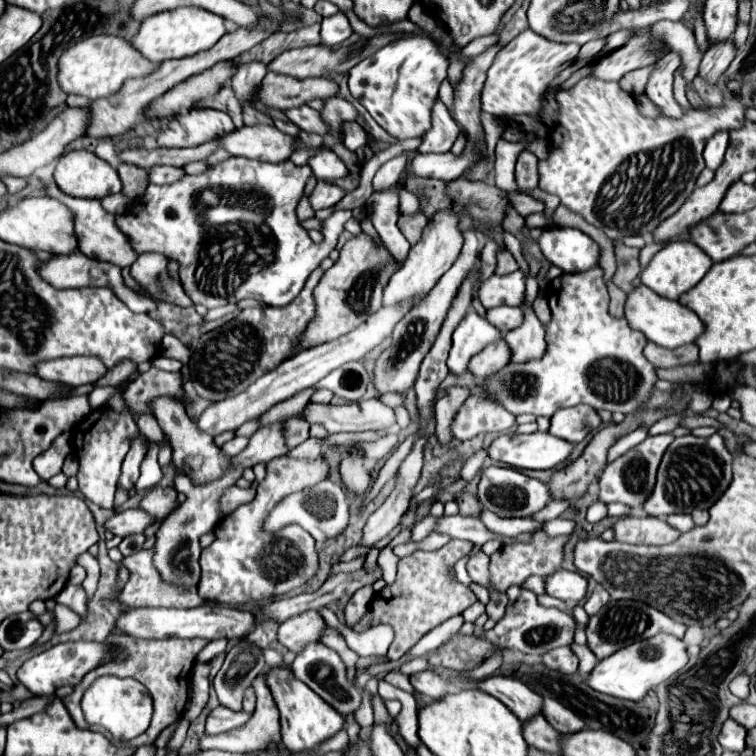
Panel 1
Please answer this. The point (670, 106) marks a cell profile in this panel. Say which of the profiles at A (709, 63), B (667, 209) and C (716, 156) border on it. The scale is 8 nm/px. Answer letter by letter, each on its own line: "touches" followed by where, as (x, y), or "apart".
A: apart
B: touches (673, 116)
C: apart

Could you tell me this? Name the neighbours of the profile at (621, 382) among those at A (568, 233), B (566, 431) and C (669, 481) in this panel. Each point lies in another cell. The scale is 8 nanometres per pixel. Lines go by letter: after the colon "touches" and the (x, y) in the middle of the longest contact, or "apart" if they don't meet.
A: touches (582, 273)
B: touches (574, 406)
C: apart

